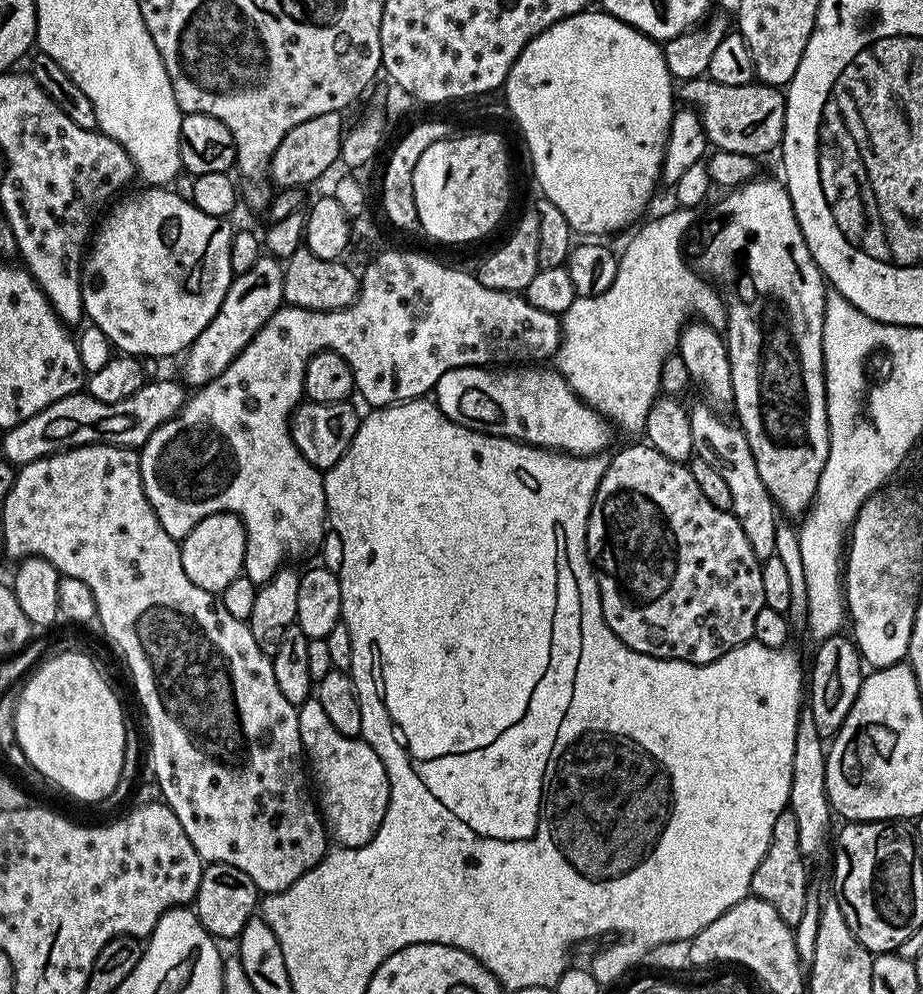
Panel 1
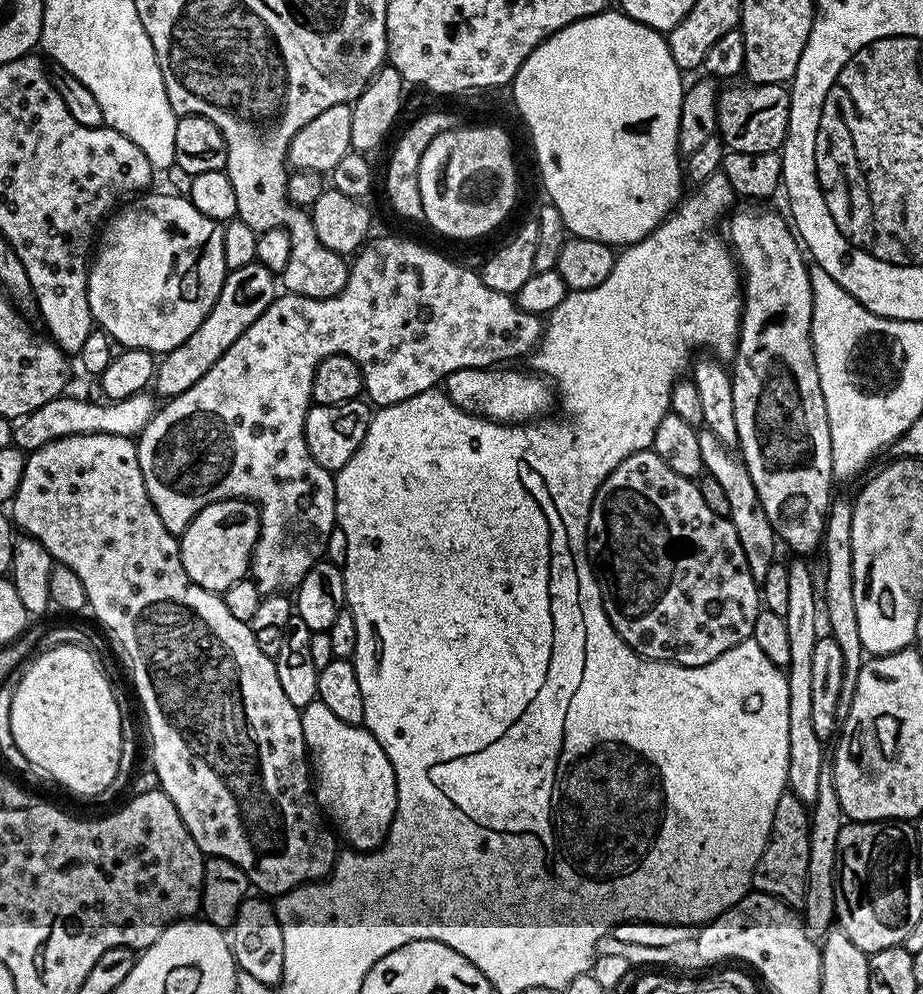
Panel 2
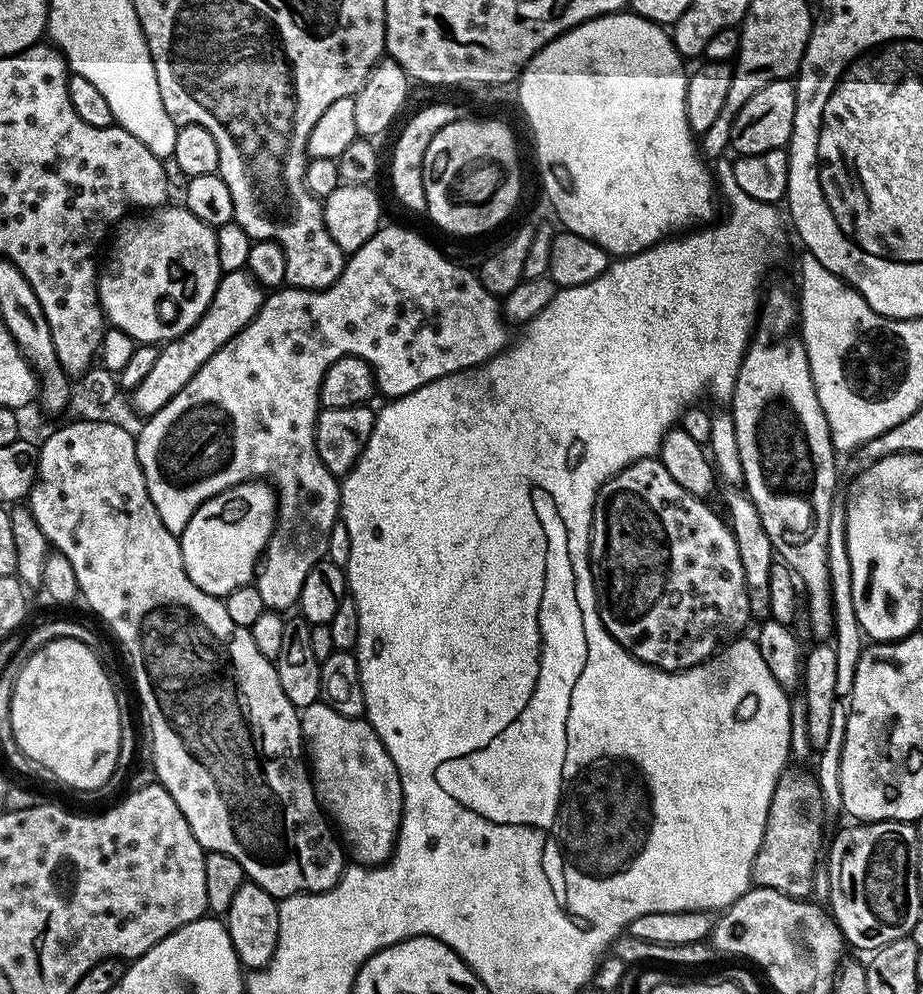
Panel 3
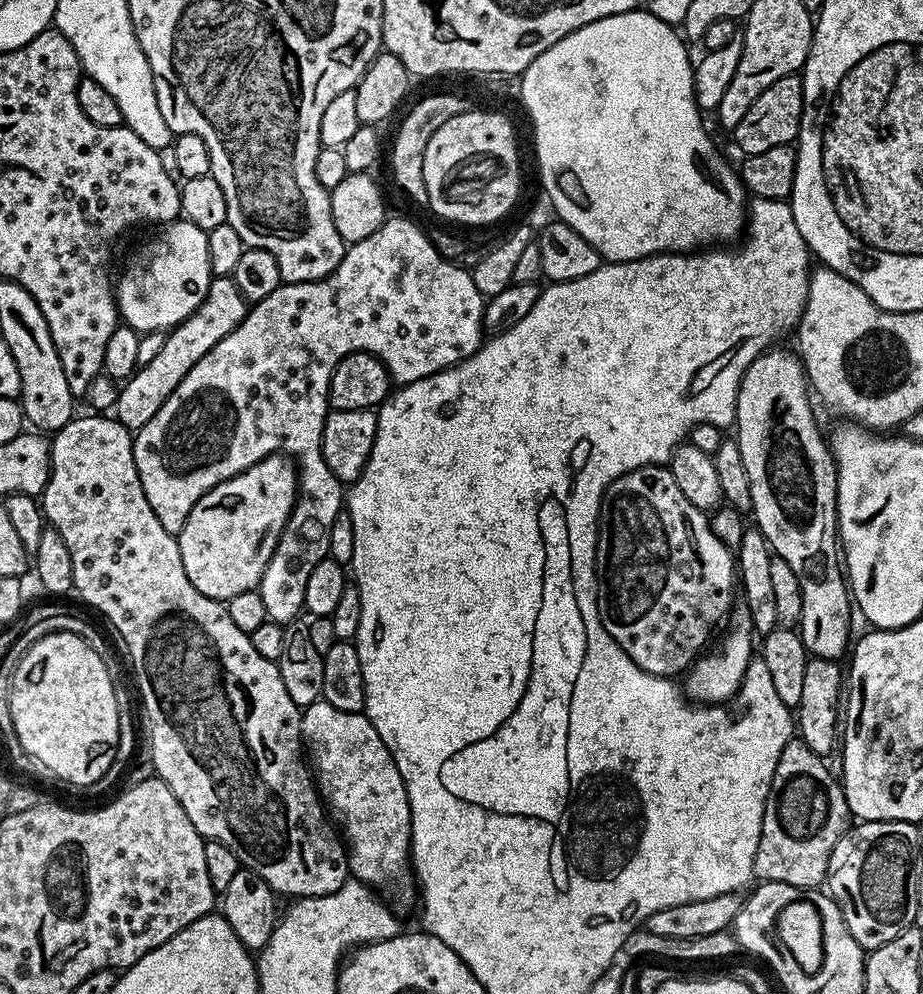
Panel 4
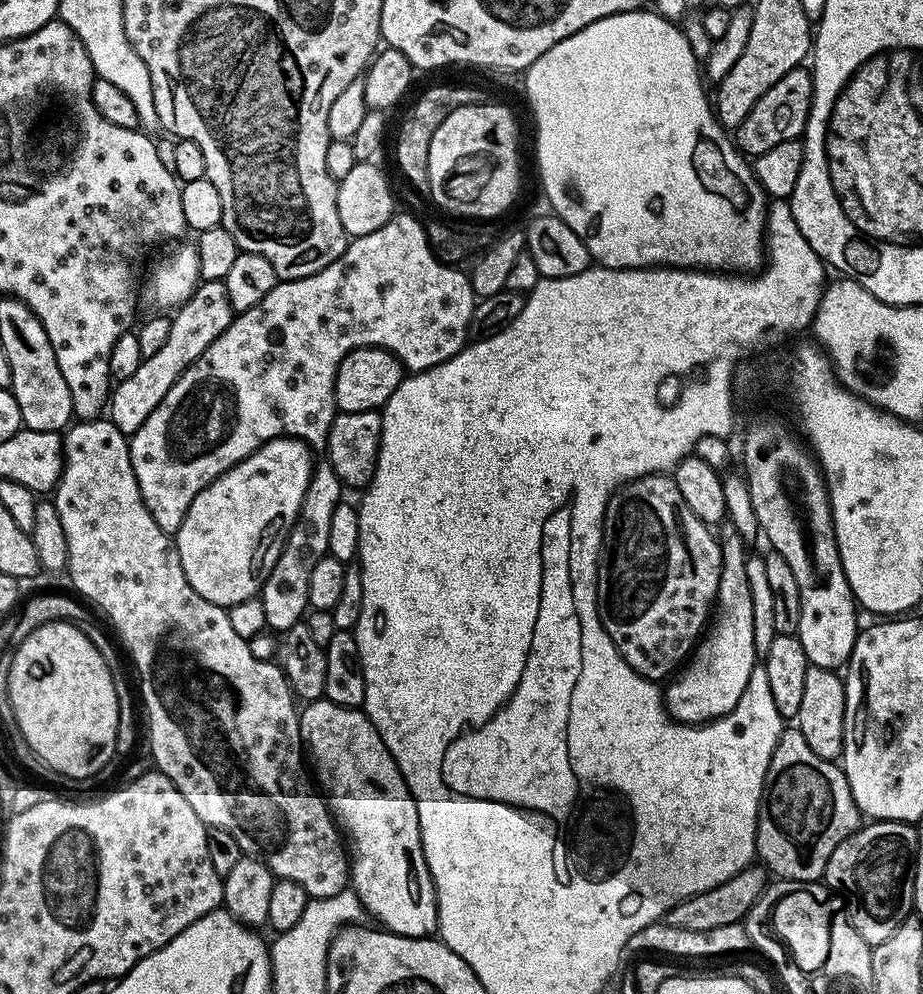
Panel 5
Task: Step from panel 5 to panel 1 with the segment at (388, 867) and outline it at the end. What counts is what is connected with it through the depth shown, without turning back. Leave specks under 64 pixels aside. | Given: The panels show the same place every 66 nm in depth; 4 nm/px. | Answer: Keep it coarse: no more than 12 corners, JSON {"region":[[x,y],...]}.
{"region":[[314,698],[298,734],[331,839],[361,848],[382,826],[390,782],[362,738]]}

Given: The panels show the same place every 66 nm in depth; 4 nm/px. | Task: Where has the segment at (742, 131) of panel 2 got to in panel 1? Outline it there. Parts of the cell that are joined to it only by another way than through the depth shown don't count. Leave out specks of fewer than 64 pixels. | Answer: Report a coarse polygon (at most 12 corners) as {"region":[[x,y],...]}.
{"region":[[686,80],[713,149],[763,158],[781,147],[786,96],[753,82]]}

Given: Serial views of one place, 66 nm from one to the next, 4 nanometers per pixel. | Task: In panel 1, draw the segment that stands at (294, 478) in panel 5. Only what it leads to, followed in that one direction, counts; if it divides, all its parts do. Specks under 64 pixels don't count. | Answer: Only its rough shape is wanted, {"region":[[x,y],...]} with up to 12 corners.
{"region":[[235,512],[202,518],[180,544],[186,578],[219,594],[244,571]]}

